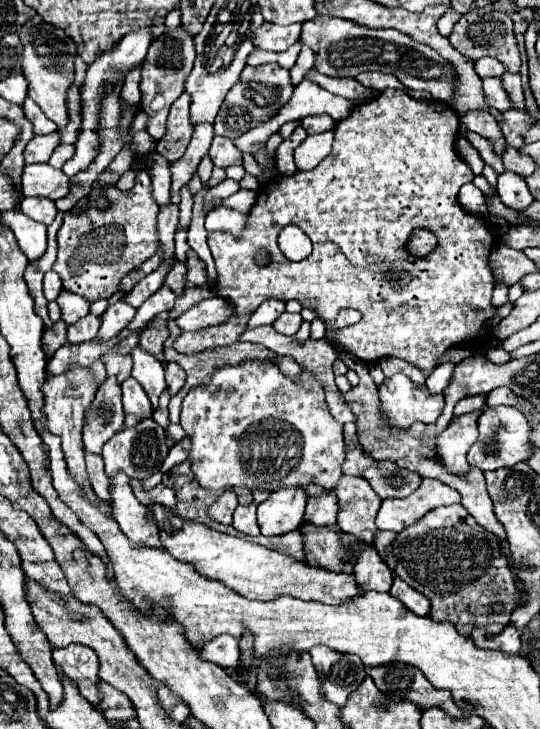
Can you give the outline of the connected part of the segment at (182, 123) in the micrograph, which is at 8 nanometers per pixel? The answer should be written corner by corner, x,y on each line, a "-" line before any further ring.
183,93
171,105
171,111
167,117
167,133
163,135
163,139
157,141
155,151
161,153
169,163
177,161
185,153
187,143
191,141
193,123
189,117
189,107
191,107
191,97

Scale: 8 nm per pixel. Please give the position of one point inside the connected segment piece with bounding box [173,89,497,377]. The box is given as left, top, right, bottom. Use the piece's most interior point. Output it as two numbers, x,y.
394,167

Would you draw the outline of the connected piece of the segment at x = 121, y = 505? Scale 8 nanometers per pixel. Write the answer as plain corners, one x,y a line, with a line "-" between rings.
119,471
109,479
109,483
111,483
109,505
113,507
113,515
121,531
133,543
145,543
147,547
161,547
155,519
149,513
149,509
143,503
139,503
137,497
133,495
127,475

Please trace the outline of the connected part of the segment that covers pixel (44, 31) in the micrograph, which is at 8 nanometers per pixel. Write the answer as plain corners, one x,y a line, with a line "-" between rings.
39,15
31,17
23,27
19,27
19,39
23,43
23,75
29,83
29,97
41,107
41,111
63,127
67,123
67,107
65,107
65,91
73,83
73,57
77,53
71,37
59,29
43,23

